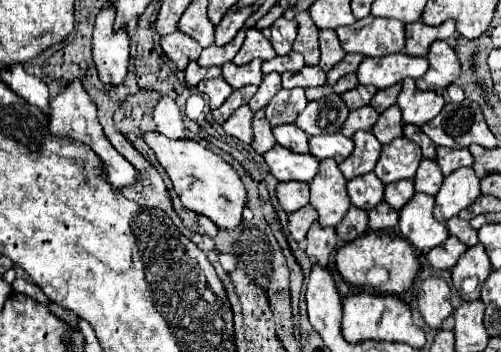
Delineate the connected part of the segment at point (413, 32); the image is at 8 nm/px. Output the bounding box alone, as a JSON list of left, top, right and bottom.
[405,19,455,55]

